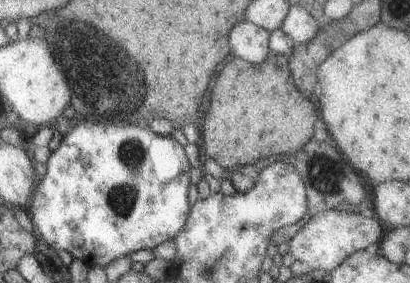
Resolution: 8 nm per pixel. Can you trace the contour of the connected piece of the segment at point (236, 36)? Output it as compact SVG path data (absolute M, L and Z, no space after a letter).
M243 20L229 32L229 46L235 56L251 64L263 62L271 53L268 47L270 32Z

